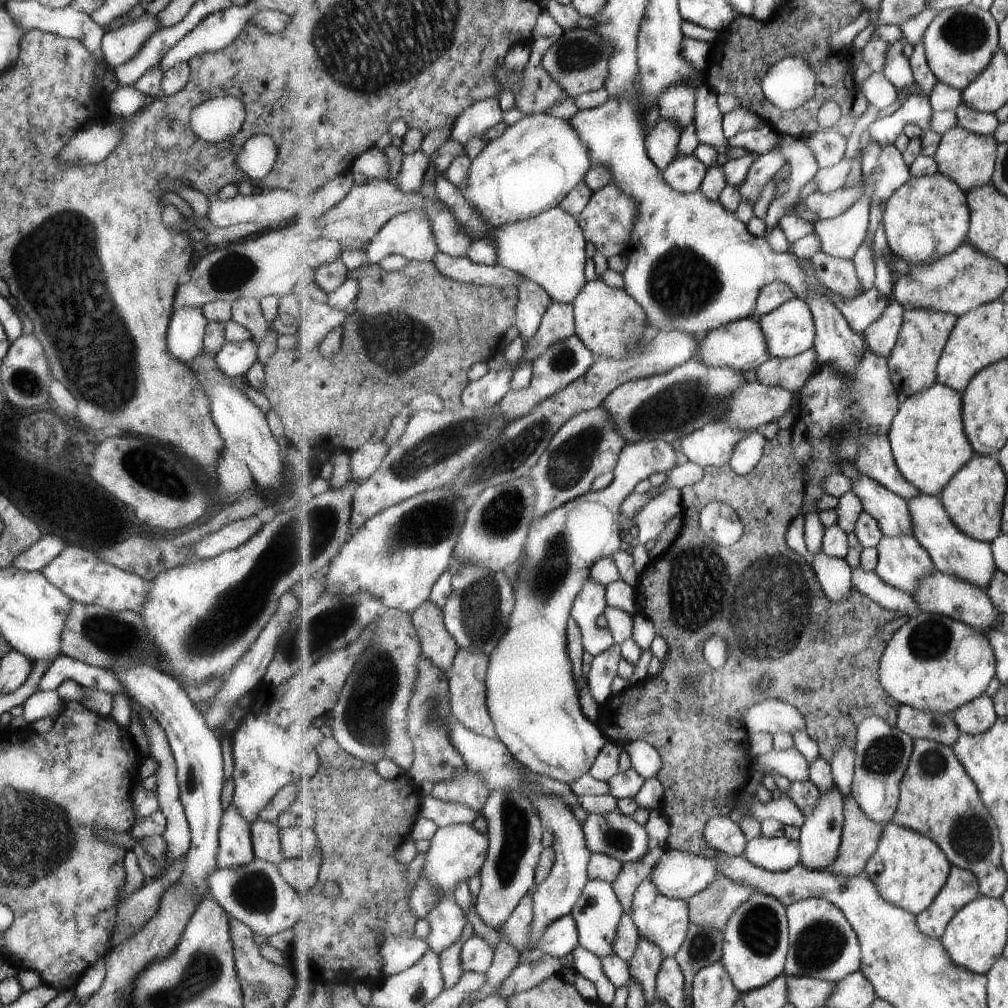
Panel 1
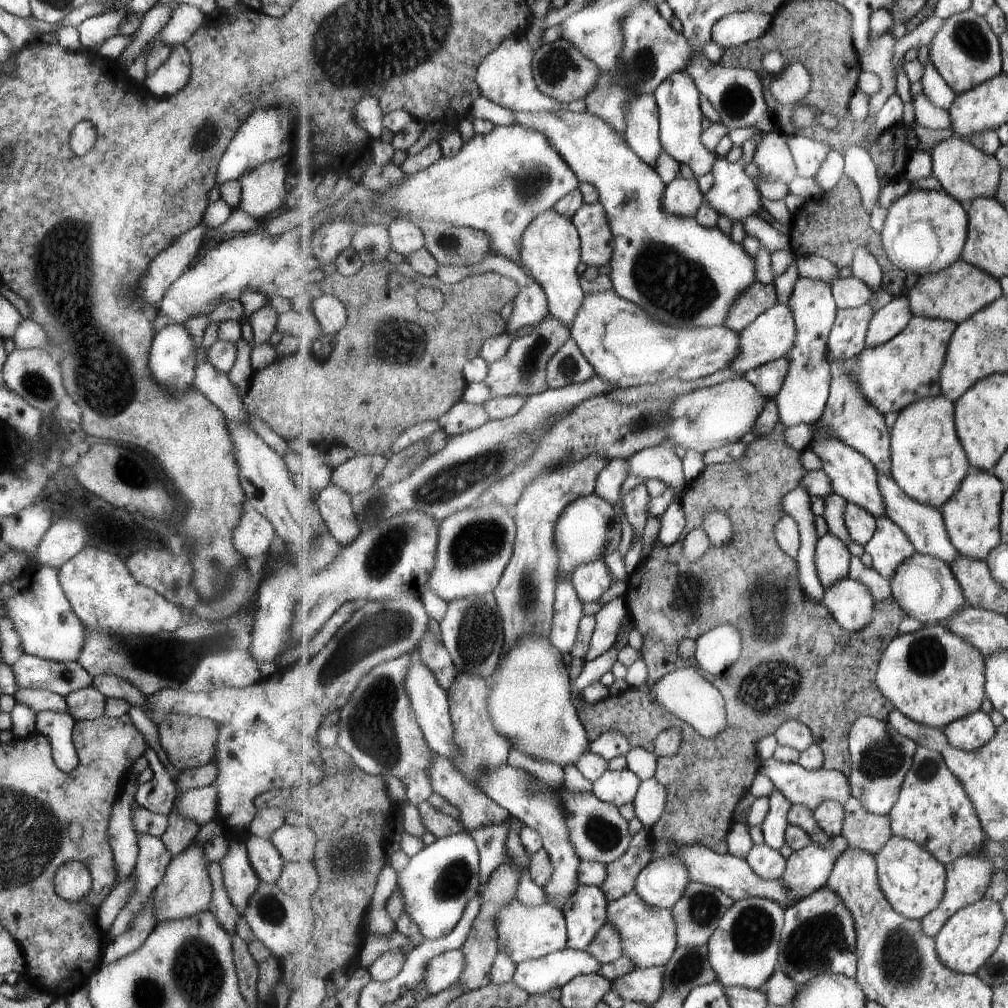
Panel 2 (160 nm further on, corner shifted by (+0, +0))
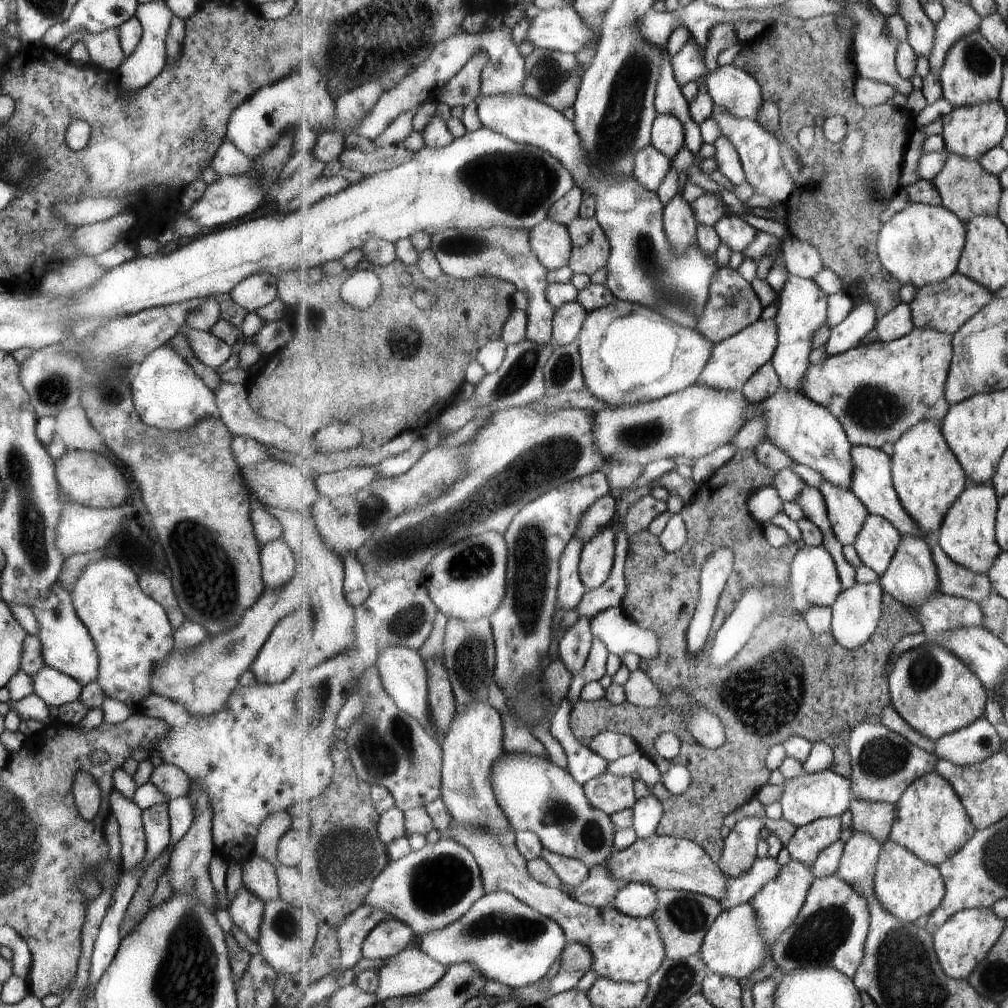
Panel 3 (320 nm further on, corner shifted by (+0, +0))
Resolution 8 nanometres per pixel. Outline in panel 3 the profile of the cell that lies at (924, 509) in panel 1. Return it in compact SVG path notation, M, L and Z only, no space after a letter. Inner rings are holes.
M853 445L853 486L851 491L869 510L869 513L883 516L891 521L899 530L901 536L919 536L925 542L929 540L929 532L924 532L919 522L909 514L902 506L900 497L894 488L894 476L892 474L892 459L883 450L870 448L869 446Z

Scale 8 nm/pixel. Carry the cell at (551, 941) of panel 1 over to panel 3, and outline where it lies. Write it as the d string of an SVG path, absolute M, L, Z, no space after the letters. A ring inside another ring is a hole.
M504 891L483 896L461 920L443 930L418 937L418 940L418 948L445 968L469 962L481 976L509 989L539 982L562 958L568 944L564 929L555 920Z

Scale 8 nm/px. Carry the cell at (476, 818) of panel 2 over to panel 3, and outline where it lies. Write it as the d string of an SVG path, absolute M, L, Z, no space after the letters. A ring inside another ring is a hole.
M509 824L509 830L503 834L485 832L481 828L479 830L475 830L475 828L451 828L445 835L461 842L475 854L487 894L498 891L509 892L513 896L517 896L519 900L523 900L525 904L529 904L537 912L555 920L564 929L568 943L585 944L591 950L591 954L593 954L592 970L595 970L601 978L615 980L615 982L646 982L657 973L657 970L664 964L664 960L668 958L667 946L664 944L661 928L652 917L632 918L627 914L621 914L613 906L605 906L605 908L586 906L572 896L567 896L561 889L547 887L534 880L529 874L528 861L517 848L517 830L513 828L513 824Z

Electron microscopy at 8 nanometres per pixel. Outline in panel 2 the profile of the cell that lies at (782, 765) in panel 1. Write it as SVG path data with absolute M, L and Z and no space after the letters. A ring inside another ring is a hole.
M773 758L762 762L760 773L766 774L791 804L806 806L812 812L815 812L824 802L837 801L844 805L849 800L850 779L841 771L827 770L821 767L819 770L807 770L799 763L782 763Z

